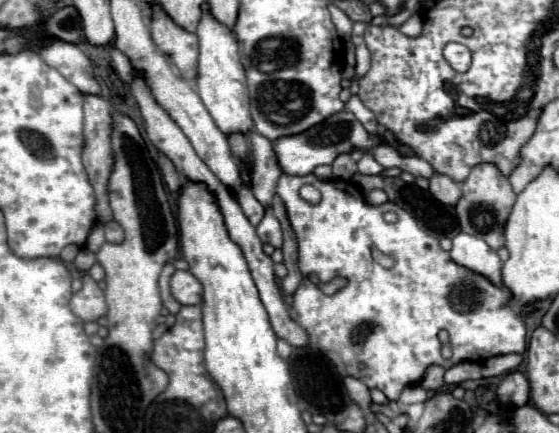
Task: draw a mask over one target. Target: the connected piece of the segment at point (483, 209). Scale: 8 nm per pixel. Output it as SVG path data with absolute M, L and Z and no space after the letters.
M479 163L471 169L469 177L465 181L461 181L461 191L463 191L463 195L455 205L461 229L471 235L481 235L493 249L503 247L505 245L503 227L505 227L509 213L513 209L513 203L515 203L515 191L513 191L509 179L499 171L499 167L495 163Z

